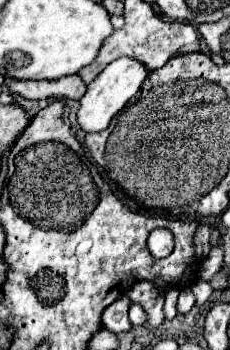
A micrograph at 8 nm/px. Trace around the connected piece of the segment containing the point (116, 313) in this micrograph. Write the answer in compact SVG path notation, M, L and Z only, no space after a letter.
M121 295L119 299L115 299L103 313L101 313L101 327L103 329L109 329L113 333L119 333L119 331L127 331L131 329L131 323L127 319L127 309L129 309L131 301L129 297Z

